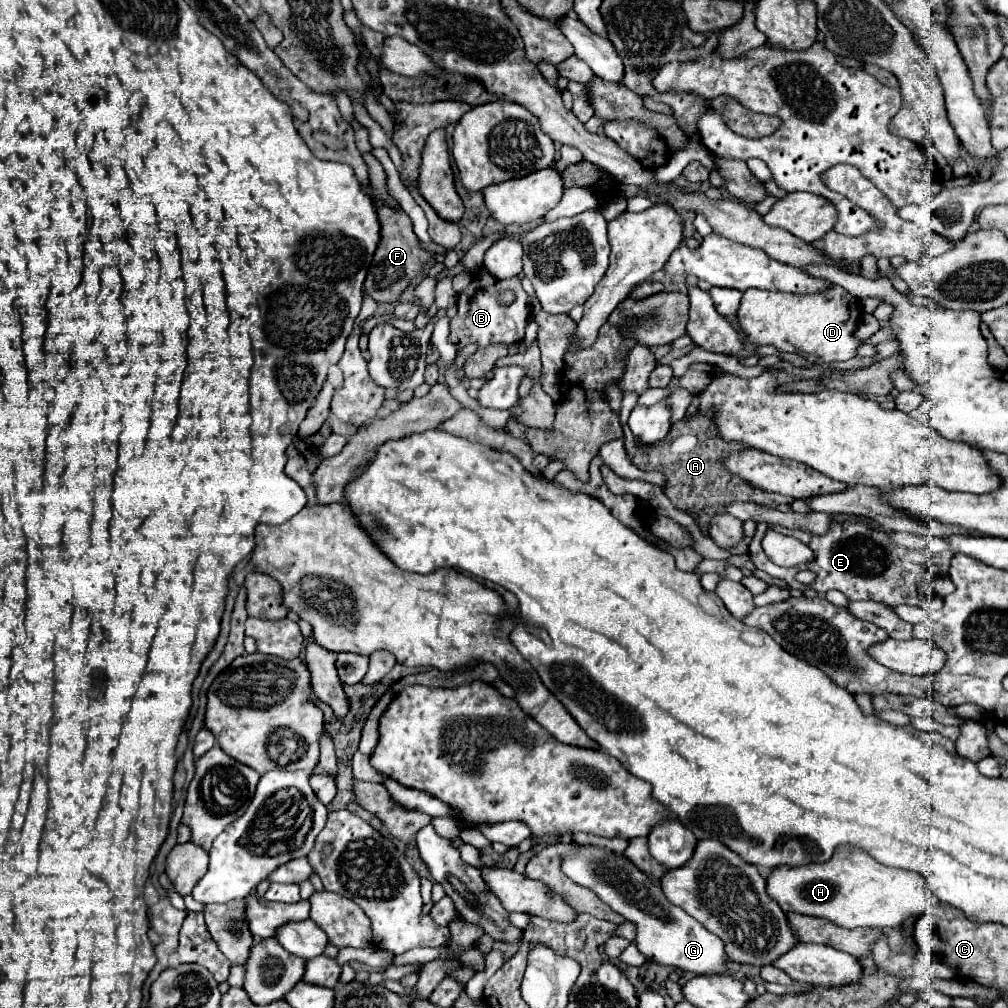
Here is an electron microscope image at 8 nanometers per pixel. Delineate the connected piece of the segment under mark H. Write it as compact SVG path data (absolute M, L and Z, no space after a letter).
M840 846L824 864L772 868L766 878L766 892L784 912L824 918L840 928L894 928L906 916L924 914L928 886L916 872L884 866L860 848Z

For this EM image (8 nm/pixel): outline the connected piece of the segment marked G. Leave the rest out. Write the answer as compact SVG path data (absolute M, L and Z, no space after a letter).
M582 846L576 856L564 858L562 870L570 880L592 888L608 906L612 906L616 912L636 924L636 946L648 960L674 966L682 972L692 972L696 976L732 976L726 966L730 964L730 960L724 952L722 940L708 932L682 908L670 904L660 888L648 884L648 876L644 876L622 854Z

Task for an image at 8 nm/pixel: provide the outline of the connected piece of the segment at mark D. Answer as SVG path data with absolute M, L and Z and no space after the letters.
M836 284L814 294L784 294L748 288L742 294L738 320L748 340L756 346L770 344L780 352L796 352L812 364L850 360L862 344L862 340L856 338L860 322L858 300L852 294L846 296L846 290Z

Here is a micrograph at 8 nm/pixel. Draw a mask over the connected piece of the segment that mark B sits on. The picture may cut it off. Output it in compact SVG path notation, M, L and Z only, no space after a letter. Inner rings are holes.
M484 272L474 280L470 288L458 294L458 314L456 318L450 320L450 342L456 346L466 346L470 342L476 342L480 346L488 346L494 342L504 342L504 344L514 344L524 340L524 328L526 320L530 316L528 312L528 294L522 290L518 278L508 278L508 280L496 280L490 272ZM512 290L514 292L514 302L504 306L500 304L500 296Z

